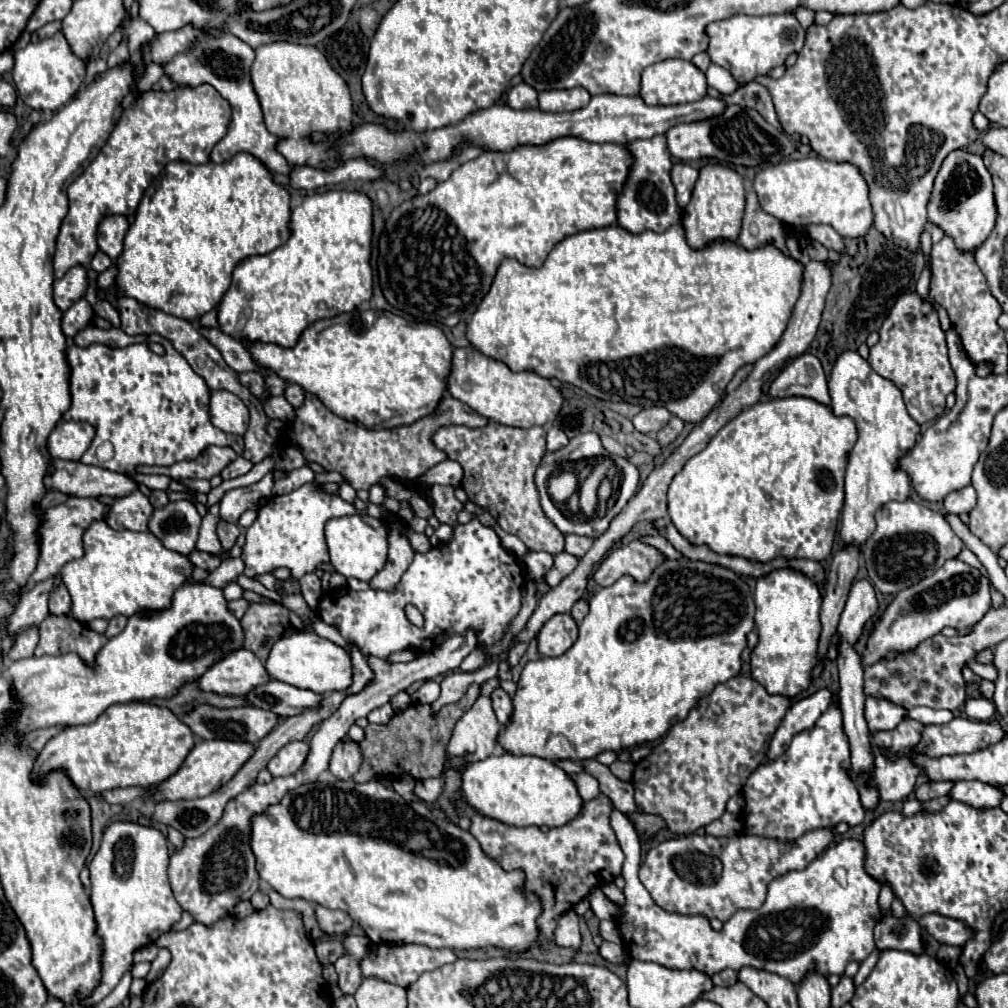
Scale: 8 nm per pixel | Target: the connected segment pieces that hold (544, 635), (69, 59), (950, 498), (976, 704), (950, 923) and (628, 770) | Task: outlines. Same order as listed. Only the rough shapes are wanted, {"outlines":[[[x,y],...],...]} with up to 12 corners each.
{"outlines":[[[554,615],[538,631],[544,657],[564,655],[578,637],[572,615]],[[66,37],[14,53],[22,101],[58,111],[82,87],[86,61]],[[972,485],[944,497],[948,513],[970,513],[976,505]],[[968,699],[964,715],[992,721],[994,705],[988,699]],[[924,915],[920,927],[936,941],[962,947],[970,931],[956,919]],[[614,761],[610,765],[618,779],[628,781],[634,775],[634,763]]]}

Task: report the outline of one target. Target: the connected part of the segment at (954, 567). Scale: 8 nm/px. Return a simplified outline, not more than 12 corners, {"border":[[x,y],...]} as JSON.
{"border":[[960,559],[900,591],[862,667],[990,609],[988,579]]}

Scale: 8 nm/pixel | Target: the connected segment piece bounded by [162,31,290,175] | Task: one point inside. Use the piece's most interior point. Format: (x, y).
(223, 61)

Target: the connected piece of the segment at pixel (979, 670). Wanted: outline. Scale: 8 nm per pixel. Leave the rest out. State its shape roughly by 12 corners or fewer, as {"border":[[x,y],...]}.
{"border":[[976,663],[966,665],[979,677],[995,682],[997,670],[992,665]]}

